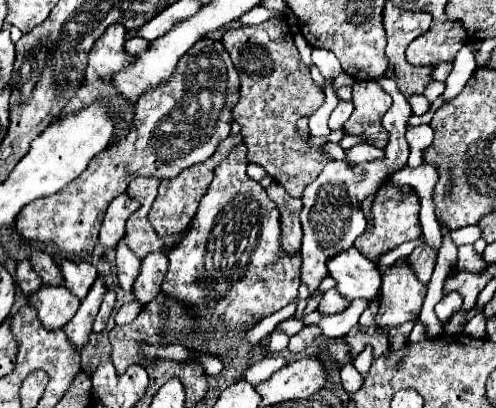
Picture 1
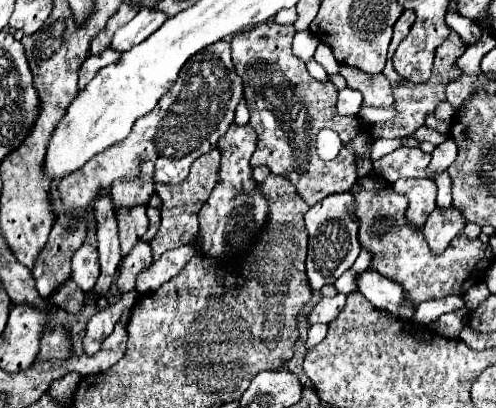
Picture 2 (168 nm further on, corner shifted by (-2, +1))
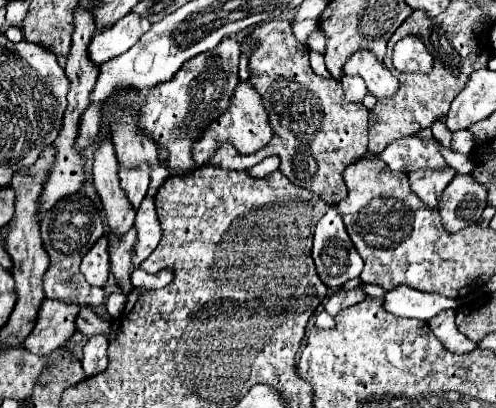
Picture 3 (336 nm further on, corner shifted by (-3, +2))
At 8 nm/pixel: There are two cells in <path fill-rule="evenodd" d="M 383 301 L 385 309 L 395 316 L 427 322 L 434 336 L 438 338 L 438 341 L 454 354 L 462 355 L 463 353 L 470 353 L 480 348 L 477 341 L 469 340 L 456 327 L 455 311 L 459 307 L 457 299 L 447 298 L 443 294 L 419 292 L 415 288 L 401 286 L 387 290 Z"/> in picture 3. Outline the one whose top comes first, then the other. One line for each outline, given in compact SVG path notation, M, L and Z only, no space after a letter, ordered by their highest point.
M408 286L394 287L383 297L385 309L395 316L427 322L440 312L456 311L457 299L443 294L419 292Z
M455 311L440 312L427 323L445 348L454 354L462 355L479 349L477 341L471 341L467 336L461 334L455 324Z

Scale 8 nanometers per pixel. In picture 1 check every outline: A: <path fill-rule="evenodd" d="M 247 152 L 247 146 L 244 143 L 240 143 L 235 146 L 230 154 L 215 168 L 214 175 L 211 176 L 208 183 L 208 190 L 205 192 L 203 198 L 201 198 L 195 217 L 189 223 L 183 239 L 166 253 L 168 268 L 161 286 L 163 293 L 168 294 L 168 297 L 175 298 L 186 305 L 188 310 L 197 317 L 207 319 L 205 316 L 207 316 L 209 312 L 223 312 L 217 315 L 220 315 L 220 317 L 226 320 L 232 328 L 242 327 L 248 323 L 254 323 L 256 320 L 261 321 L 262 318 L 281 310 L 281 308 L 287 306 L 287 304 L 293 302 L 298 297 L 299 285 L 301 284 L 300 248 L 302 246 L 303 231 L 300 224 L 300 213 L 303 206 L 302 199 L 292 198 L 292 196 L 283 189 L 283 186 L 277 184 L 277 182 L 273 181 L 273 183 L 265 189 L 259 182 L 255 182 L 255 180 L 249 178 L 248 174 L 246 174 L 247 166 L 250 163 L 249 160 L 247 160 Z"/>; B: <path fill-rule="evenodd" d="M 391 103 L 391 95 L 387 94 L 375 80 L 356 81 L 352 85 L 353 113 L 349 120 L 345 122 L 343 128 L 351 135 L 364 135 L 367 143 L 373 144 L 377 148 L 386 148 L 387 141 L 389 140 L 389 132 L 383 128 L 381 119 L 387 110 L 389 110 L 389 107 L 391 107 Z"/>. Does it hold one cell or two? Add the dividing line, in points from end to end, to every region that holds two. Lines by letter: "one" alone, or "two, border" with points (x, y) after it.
A: two, border (266, 189), (266, 194), (276, 205), (279, 213), (281, 250), (285, 254), (299, 253)
B: one

